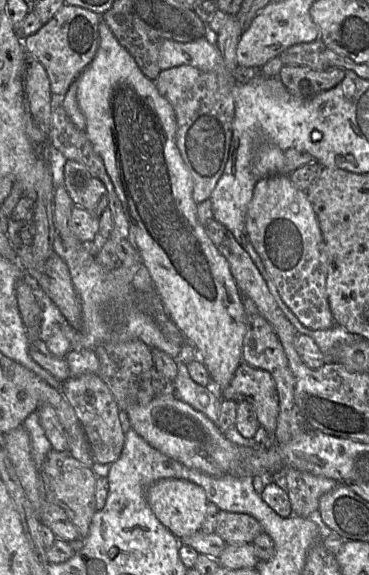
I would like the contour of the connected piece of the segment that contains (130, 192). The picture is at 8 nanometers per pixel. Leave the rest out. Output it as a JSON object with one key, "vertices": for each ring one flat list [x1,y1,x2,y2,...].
{"vertices":[[103,18,99,24,100,43,92,62,80,73,76,79,77,102,86,120,85,133,92,143,94,151,101,158,105,170,111,179,115,192,122,204,123,211,129,222,129,232,143,264,146,266,155,289,159,293,162,302,174,323,184,333,188,342,193,345,197,353,197,361,200,361,207,369,211,378,211,387,219,393,233,378,237,367,242,362,242,345,246,333,246,315,242,303,241,292,231,274,227,260,219,253,212,241,207,236,204,226,198,221,197,203,192,197,193,182,191,175,180,155,176,145,177,122,173,107,159,94,153,81,148,79,139,69,134,58,117,41,114,34]]}

